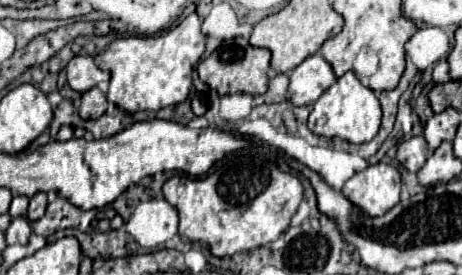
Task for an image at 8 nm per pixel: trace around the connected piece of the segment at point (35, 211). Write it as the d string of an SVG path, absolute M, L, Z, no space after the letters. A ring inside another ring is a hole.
M38 192L30 198L30 206L28 206L28 220L38 220L42 218L46 212L46 194Z

